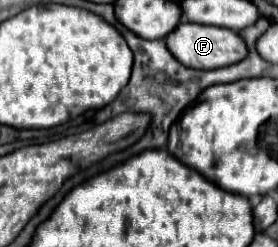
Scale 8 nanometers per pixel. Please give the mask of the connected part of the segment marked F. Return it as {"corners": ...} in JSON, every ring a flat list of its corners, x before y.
{"corners":[[181,22,167,38,167,48,171,54,185,66,197,68,197,70,215,70,223,66,237,64,247,56,247,44,245,40,227,28,217,28,217,26,203,26,203,24,191,24,191,22]]}

